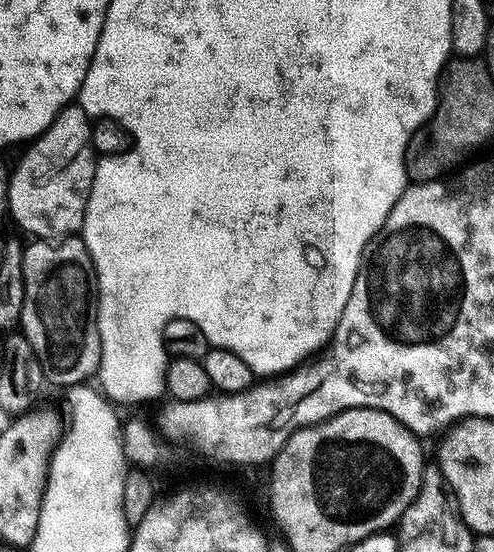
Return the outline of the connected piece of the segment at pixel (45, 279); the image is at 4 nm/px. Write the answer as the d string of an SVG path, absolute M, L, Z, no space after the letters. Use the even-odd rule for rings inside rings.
M73 235L63 239L36 239L24 245L24 286L26 295L22 303L22 315L20 316L19 328L25 339L29 341L30 346L34 349L34 355L37 356L38 363L41 364L41 371L44 372L44 380L49 386L64 385L63 387L76 387L87 377L95 378L100 368L100 332L98 331L98 319L96 318L96 268L92 262L92 256L83 240L79 236Z

